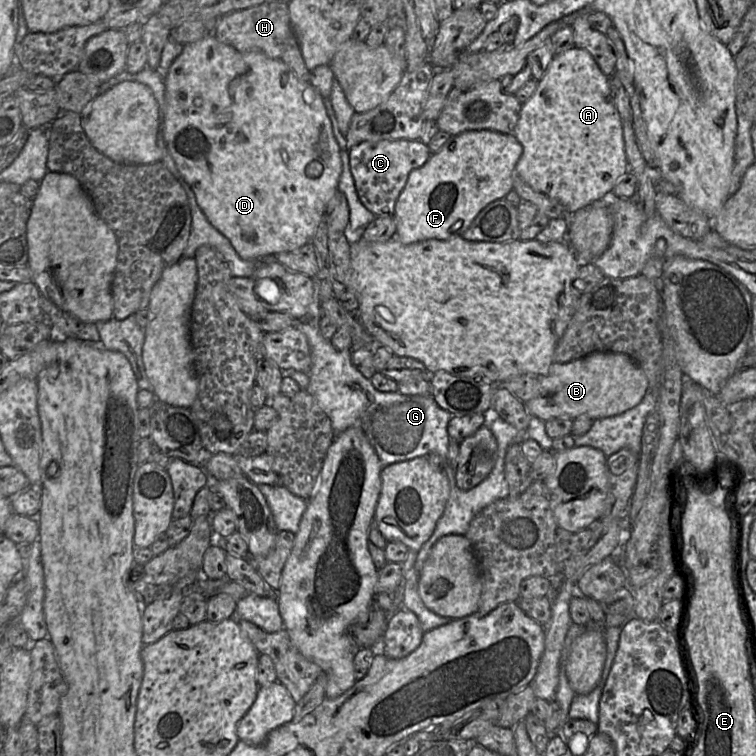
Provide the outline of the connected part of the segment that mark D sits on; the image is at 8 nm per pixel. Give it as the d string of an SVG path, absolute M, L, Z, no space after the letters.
M214 34L184 45L180 55L168 69L164 82L164 139L168 150L207 219L231 242L238 255L244 260L256 260L267 255L293 251L312 242L326 207L338 190L342 170L341 150L333 134L324 98L319 91L309 81L300 80L281 60L259 51L240 52L233 46L218 41Z

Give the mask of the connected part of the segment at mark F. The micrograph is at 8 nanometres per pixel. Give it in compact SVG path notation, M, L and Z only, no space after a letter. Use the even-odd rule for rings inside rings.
M470 130L451 136L426 163L410 172L394 206L396 238L405 245L461 236L489 203L513 188L513 172L522 146L513 134Z

